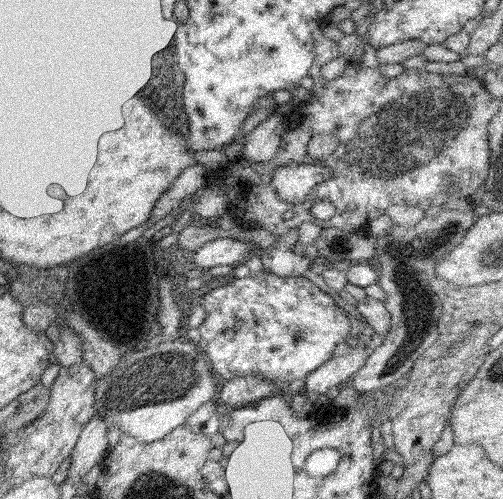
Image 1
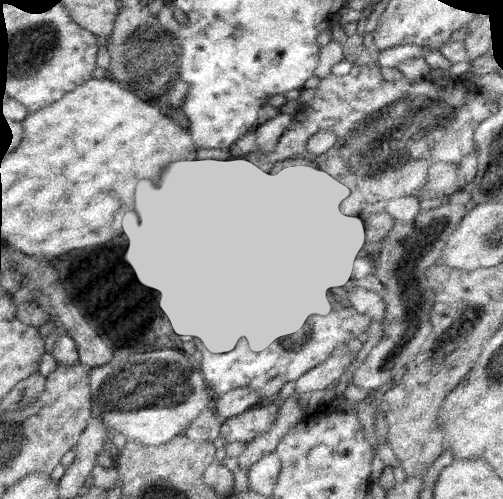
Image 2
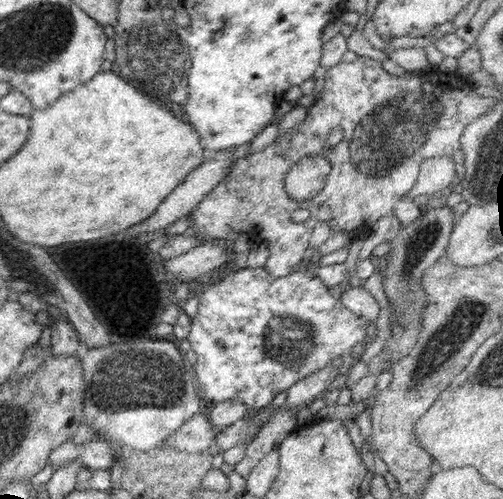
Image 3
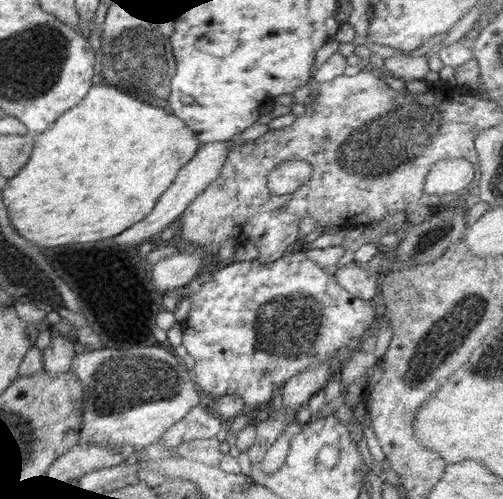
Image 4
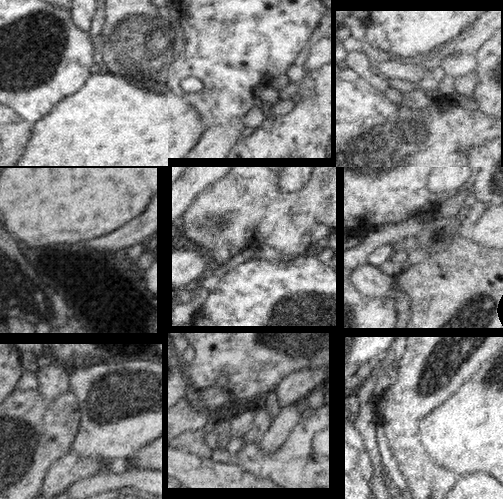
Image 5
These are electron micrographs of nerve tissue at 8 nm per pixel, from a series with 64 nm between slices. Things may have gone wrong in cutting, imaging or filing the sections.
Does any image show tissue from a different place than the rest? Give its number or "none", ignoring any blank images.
none

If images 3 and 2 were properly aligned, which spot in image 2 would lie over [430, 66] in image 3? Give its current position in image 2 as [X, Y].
[434, 73]

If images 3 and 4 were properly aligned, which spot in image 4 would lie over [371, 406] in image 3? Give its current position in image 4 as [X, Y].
[373, 398]

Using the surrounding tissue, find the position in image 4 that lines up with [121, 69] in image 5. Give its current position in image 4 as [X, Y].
[119, 80]

